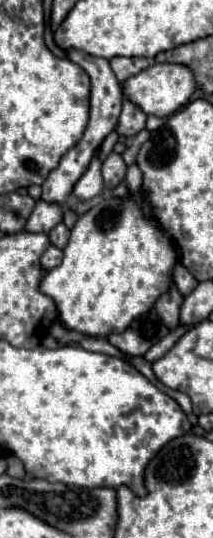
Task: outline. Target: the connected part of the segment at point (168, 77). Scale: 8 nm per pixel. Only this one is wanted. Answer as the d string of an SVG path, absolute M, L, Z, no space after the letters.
M155 62L149 68L145 68L141 74L129 78L123 84L123 94L127 98L133 98L133 102L137 102L137 106L141 106L145 110L145 114L155 114L159 118L167 118L191 100L195 88L197 88L195 76L189 66L185 66L185 64L157 64Z

